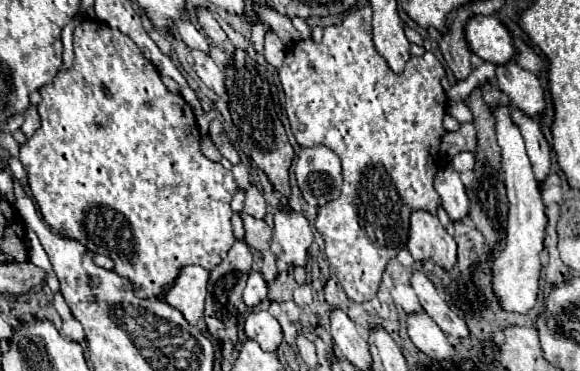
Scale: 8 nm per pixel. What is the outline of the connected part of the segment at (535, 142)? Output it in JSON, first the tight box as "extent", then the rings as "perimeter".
{"extent":[513,107,551,185],"perimeter":[[[513,107],[513,121],[517,121],[525,145],[527,145],[527,155],[531,159],[533,165],[533,173],[537,183],[541,185],[547,177],[549,177],[549,167],[551,167],[551,147],[547,143],[547,139],[541,133],[541,127],[535,119],[527,117],[525,113],[521,113],[519,109]]]}

